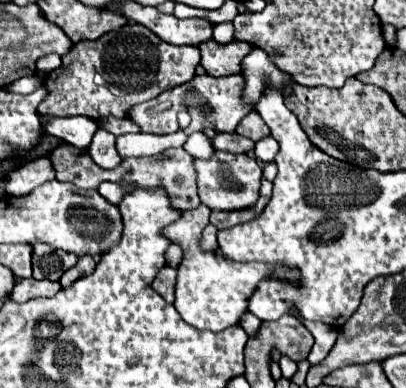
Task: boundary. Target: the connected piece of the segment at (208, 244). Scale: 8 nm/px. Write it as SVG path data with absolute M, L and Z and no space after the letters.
M208 224L206 228L204 228L204 232L202 232L202 242L200 242L200 246L204 248L204 250L208 250L208 252L212 252L212 250L218 250L218 242L216 242L216 226L212 226L212 224Z

